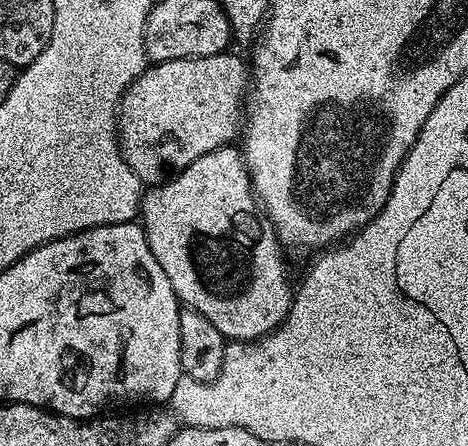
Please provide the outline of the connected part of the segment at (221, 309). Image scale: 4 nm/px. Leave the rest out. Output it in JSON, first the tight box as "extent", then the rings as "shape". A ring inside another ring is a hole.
{"extent":[141,146,293,340],"shape":[[[224,146],[213,150],[209,154],[201,154],[201,158],[197,158],[197,162],[193,162],[189,166],[185,166],[181,171],[176,172],[173,178],[168,178],[161,184],[148,187],[141,196],[141,227],[147,236],[149,242],[149,250],[153,250],[153,258],[157,258],[161,270],[165,270],[165,278],[169,278],[169,286],[173,286],[175,297],[179,300],[180,305],[197,310],[201,314],[205,314],[205,318],[209,318],[209,322],[213,322],[213,326],[217,326],[217,330],[221,330],[221,334],[228,340],[260,340],[262,336],[269,335],[274,328],[282,324],[283,319],[291,310],[291,302],[293,299],[293,284],[287,281],[287,264],[283,261],[284,245],[280,244],[275,229],[270,223],[265,222],[261,215],[260,209],[257,207],[255,198],[255,190],[251,186],[251,173],[247,170],[247,163],[243,161],[243,153],[238,147]],[[231,232],[231,272],[223,269],[223,252],[219,248],[195,248],[198,240],[215,240],[218,236],[227,236]]]}

